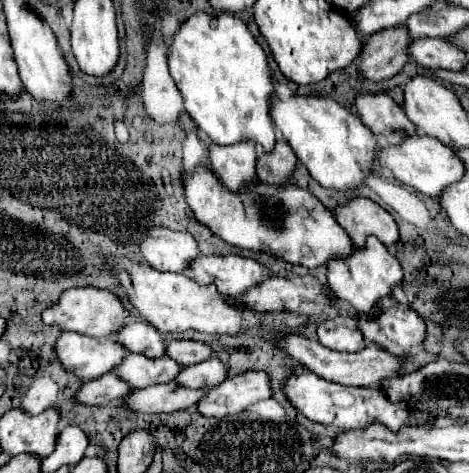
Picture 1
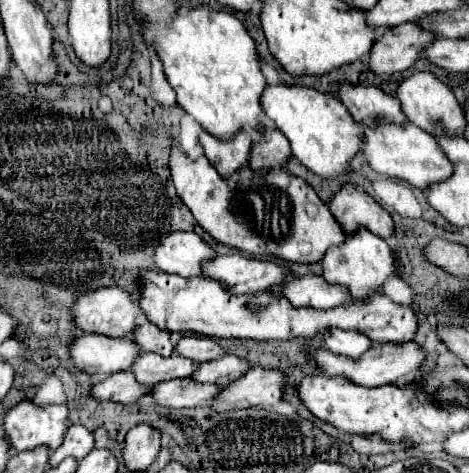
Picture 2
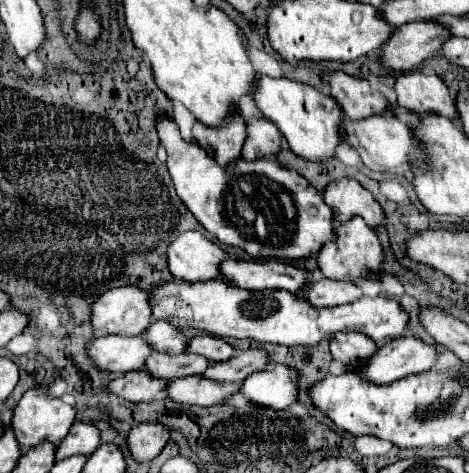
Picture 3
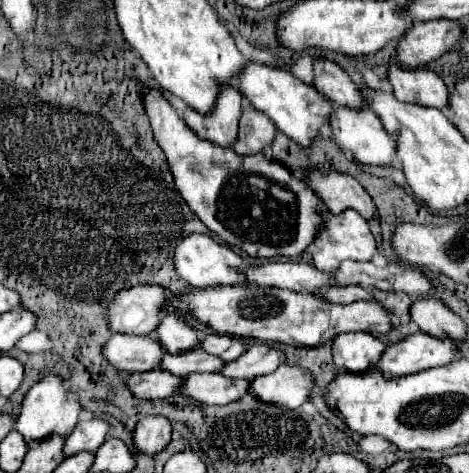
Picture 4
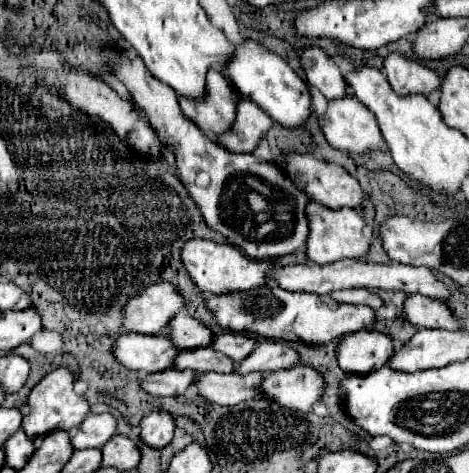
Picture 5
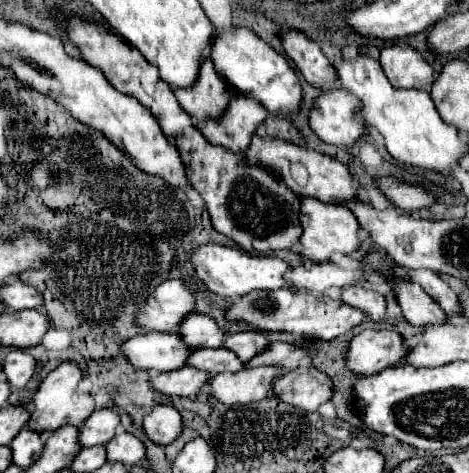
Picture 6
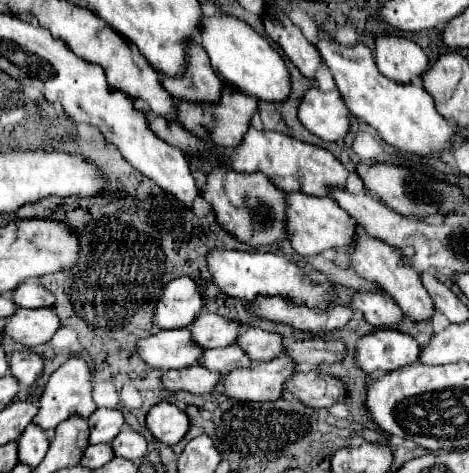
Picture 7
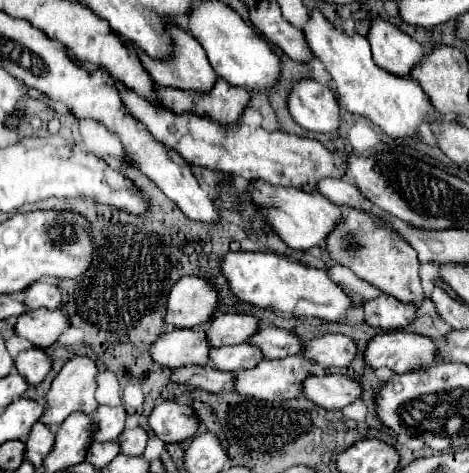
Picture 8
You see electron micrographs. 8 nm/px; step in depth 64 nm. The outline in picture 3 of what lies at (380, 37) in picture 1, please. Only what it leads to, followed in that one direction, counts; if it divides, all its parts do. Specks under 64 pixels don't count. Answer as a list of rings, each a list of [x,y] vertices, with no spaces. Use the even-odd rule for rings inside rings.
[[[434,20],[408,22],[382,48],[382,64],[392,72],[410,72],[424,60],[436,56],[450,36],[450,28]]]

